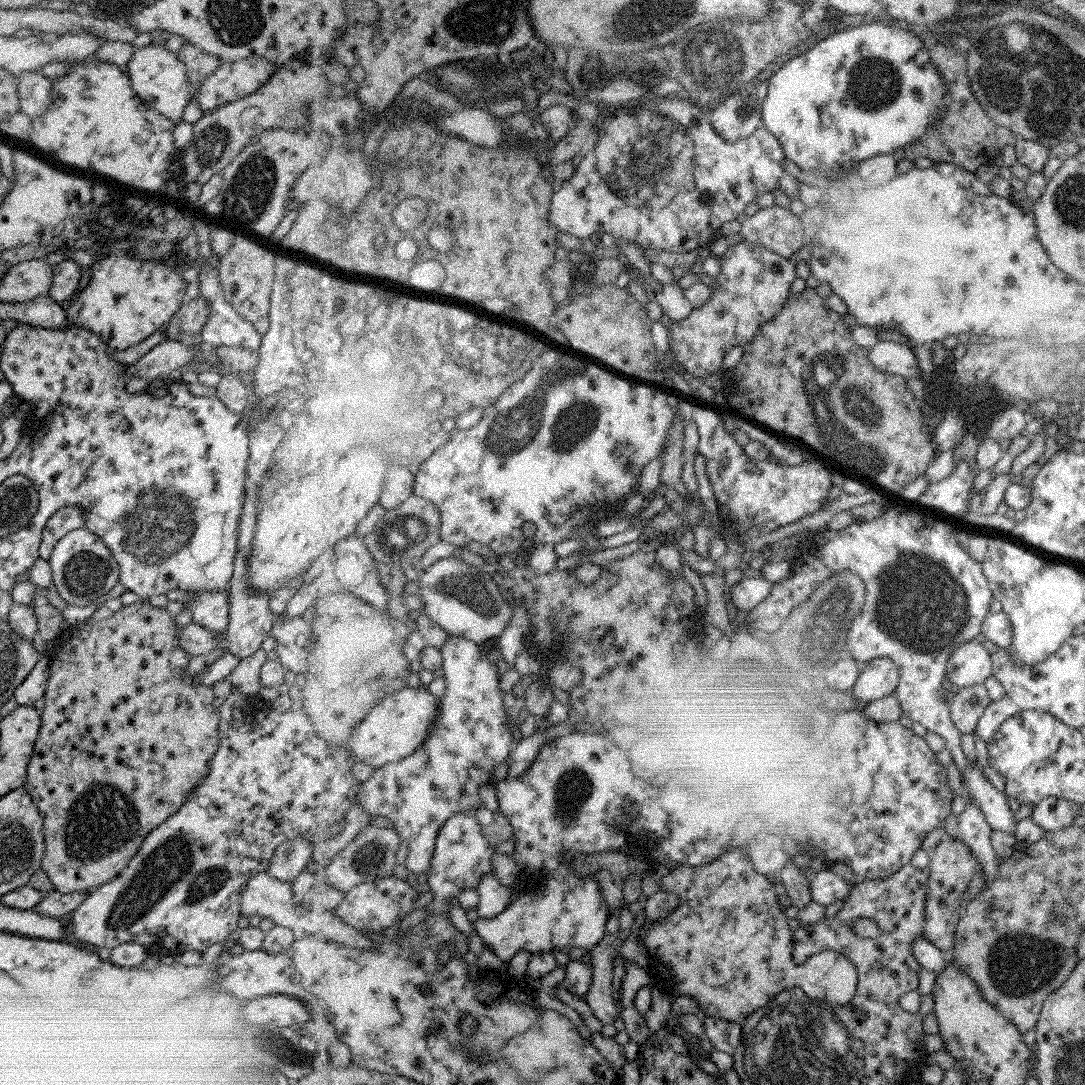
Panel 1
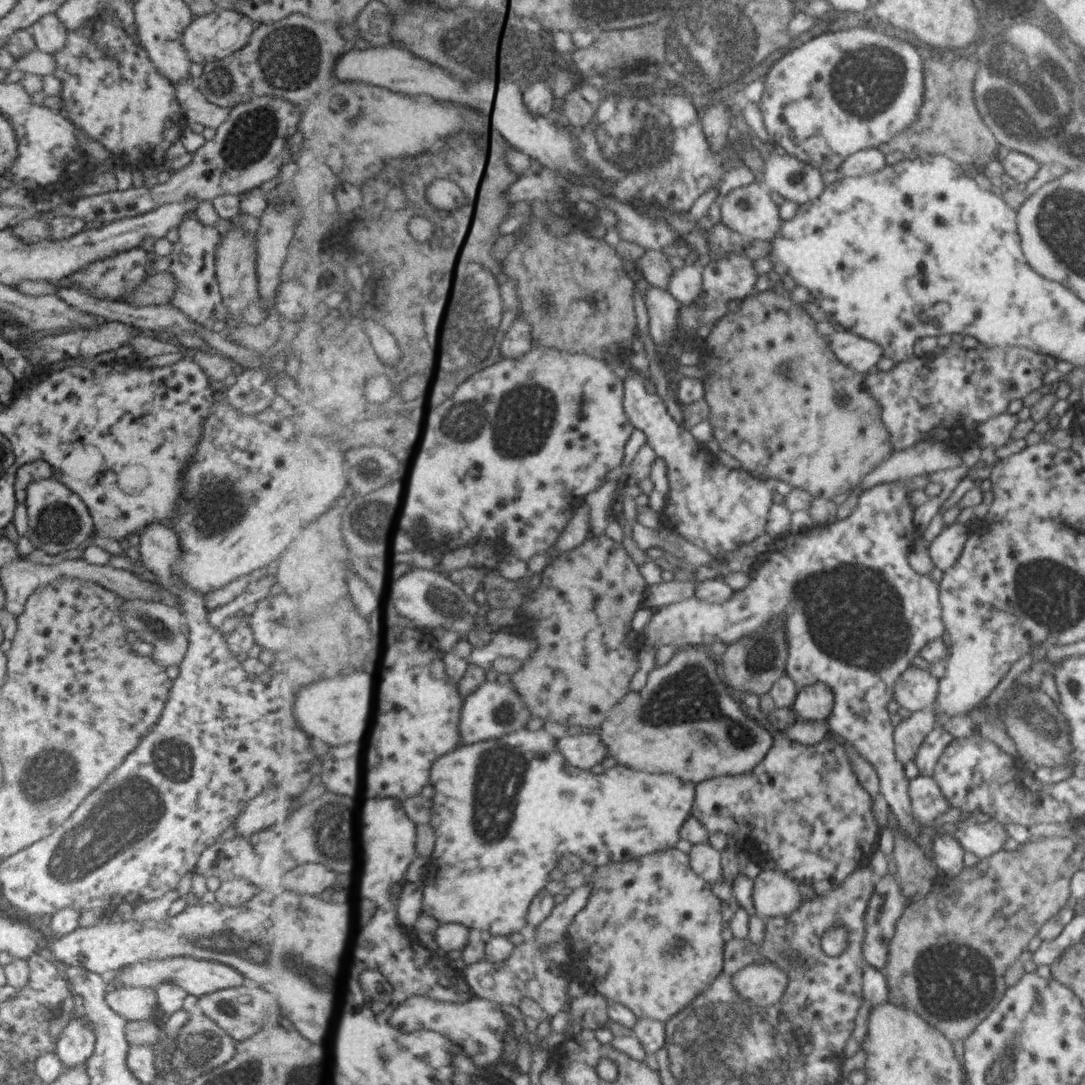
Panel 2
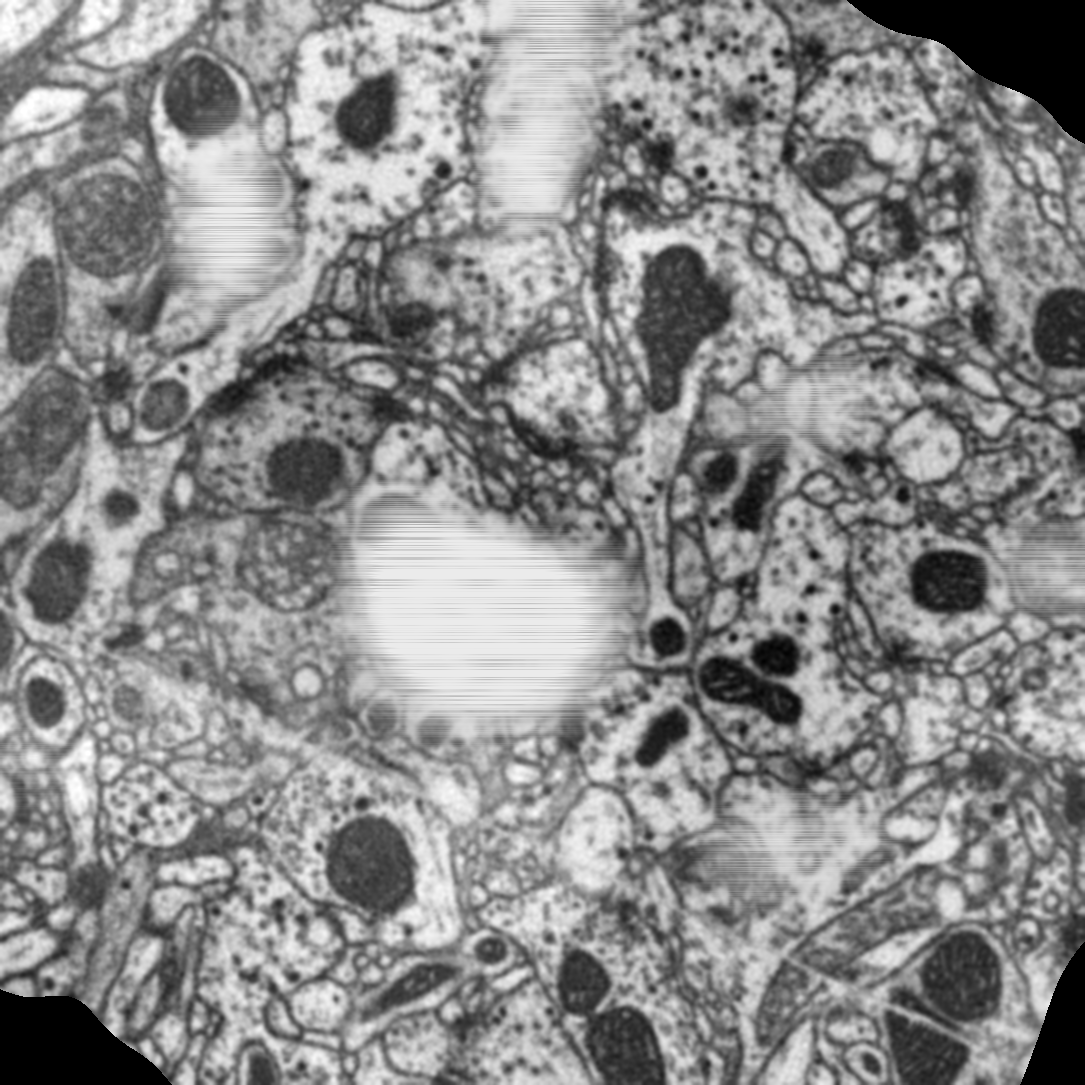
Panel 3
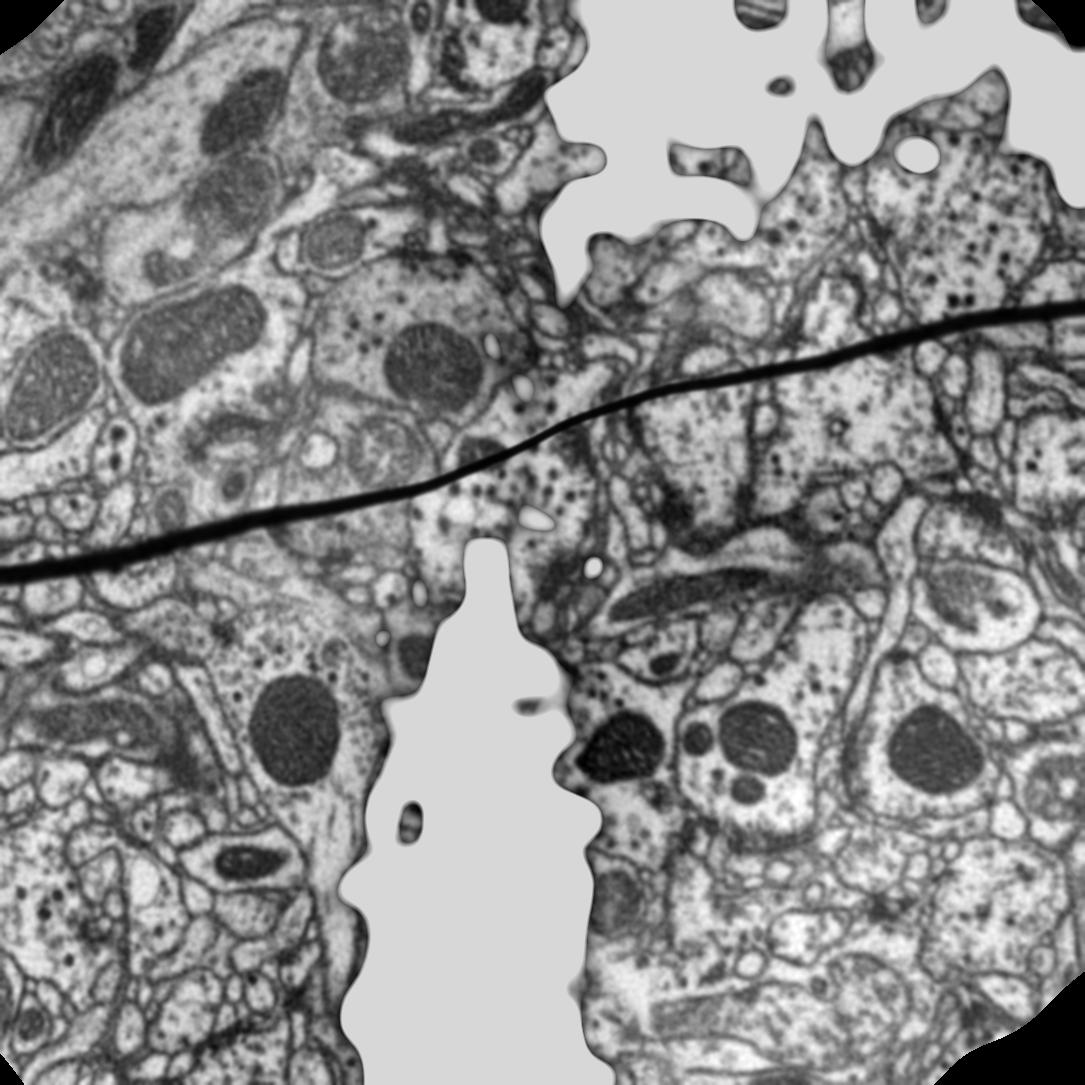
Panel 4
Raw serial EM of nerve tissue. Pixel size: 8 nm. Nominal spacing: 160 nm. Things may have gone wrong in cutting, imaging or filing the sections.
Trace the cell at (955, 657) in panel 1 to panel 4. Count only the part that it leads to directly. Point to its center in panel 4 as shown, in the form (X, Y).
(956, 376)

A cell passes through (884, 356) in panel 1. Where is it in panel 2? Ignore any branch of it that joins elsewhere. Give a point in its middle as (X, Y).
(856, 352)

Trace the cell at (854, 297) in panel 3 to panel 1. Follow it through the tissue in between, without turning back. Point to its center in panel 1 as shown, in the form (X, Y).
(967, 708)

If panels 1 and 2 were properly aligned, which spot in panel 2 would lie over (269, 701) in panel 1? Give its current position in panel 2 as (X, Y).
(232, 667)

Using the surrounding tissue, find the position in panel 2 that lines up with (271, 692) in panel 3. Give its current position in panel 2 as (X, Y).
(341, 354)

